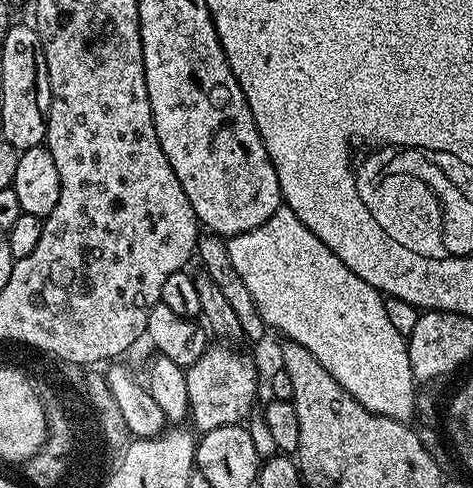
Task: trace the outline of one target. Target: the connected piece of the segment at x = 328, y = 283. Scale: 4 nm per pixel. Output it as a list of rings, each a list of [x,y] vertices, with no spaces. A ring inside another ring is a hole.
[[[285,205],[278,207],[264,225],[256,225],[248,233],[232,235],[226,239],[228,257],[232,257],[232,266],[236,273],[248,285],[248,293],[252,293],[252,301],[256,301],[256,309],[262,314],[267,328],[286,335],[287,340],[304,345],[340,385],[364,409],[373,415],[383,415],[389,419],[410,421],[415,418],[416,380],[412,373],[412,365],[406,348],[407,336],[396,333],[396,328],[388,321],[386,299],[368,281],[360,281],[296,213]]]

